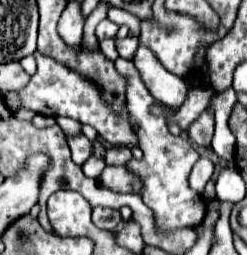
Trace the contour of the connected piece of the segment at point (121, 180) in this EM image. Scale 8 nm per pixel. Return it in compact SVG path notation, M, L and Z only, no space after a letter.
M106 166L99 176L98 182L114 192L142 195L141 179L125 166Z

